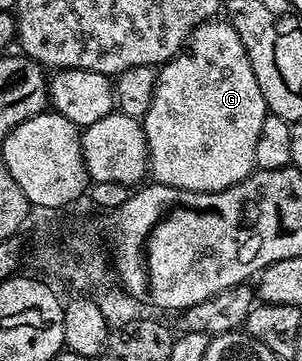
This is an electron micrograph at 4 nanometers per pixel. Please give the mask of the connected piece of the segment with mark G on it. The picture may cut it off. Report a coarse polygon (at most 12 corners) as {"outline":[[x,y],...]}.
{"outline":[[200,24],[142,117],[151,179],[221,192],[269,114],[246,46]]}

